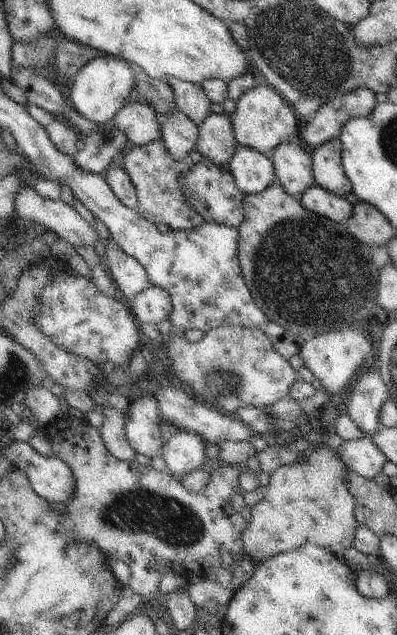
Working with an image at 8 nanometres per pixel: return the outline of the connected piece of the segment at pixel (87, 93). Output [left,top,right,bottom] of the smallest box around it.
[70,55,135,124]

